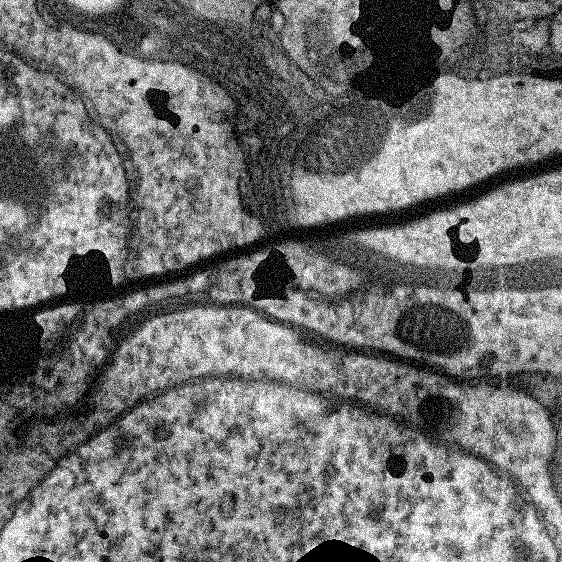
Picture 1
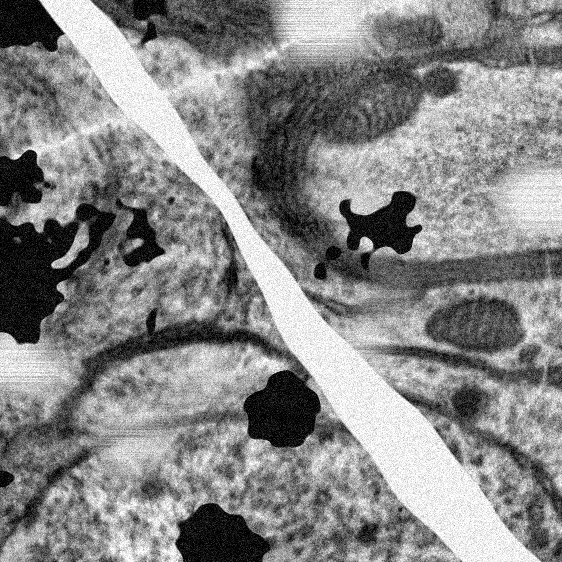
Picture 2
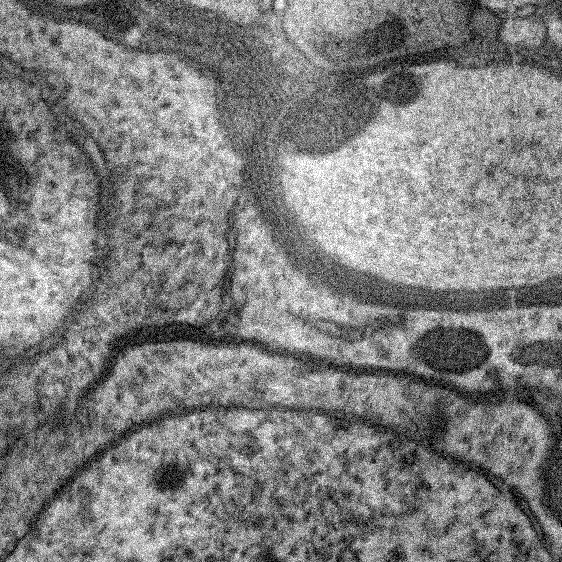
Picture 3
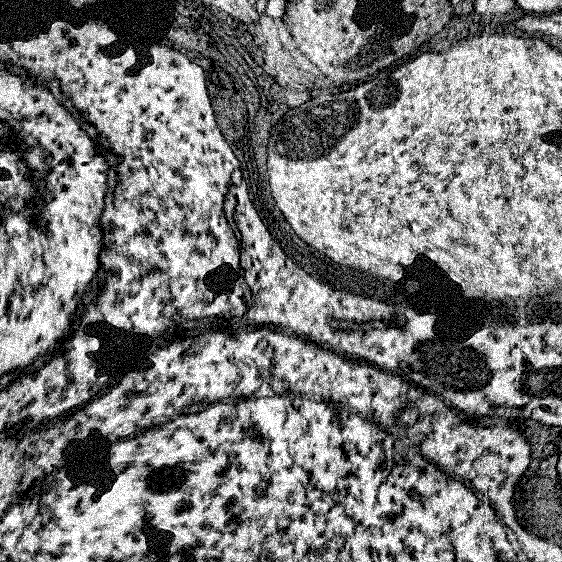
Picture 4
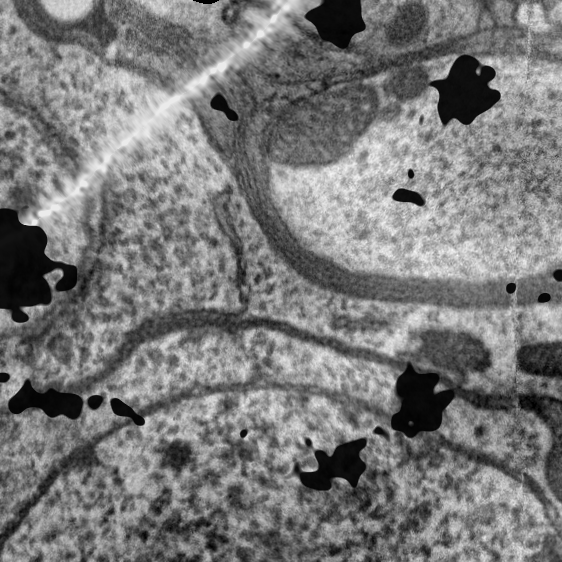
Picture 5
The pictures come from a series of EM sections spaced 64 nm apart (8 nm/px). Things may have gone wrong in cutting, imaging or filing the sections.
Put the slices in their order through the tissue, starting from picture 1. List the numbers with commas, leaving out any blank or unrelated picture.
1, 2, 3, 4, 5

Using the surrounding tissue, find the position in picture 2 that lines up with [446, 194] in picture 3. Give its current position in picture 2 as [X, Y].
[479, 167]

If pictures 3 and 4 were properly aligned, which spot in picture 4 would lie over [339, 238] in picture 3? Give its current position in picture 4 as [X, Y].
[328, 233]

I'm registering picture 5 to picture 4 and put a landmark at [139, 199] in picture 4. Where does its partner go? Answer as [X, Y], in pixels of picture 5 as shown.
[135, 205]

